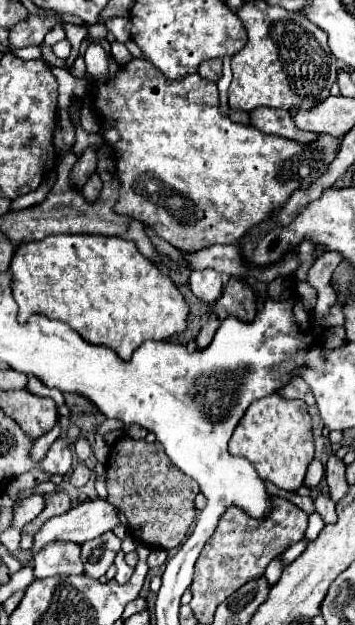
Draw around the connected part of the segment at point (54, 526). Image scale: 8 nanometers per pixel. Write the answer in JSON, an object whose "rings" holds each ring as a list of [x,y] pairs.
{"rings":[[[105,499],[83,501],[71,507],[65,515],[49,519],[49,523],[45,523],[41,531],[35,533],[31,557],[45,545],[55,541],[71,541],[81,545],[103,535],[105,531],[111,531],[117,523],[119,523],[117,509],[109,501]]]}

